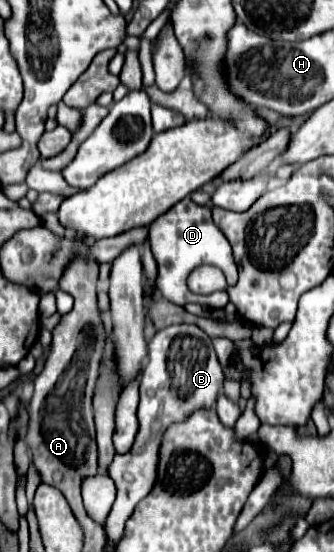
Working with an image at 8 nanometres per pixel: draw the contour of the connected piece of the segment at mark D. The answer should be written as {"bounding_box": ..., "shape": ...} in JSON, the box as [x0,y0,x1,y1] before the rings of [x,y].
{"bounding_box":[148,197,238,309],"shape":[[[190,197],[182,199],[180,203],[176,203],[172,209],[168,209],[164,215],[160,215],[150,225],[148,241],[150,241],[150,249],[152,249],[152,255],[156,257],[156,265],[158,265],[156,285],[168,301],[172,301],[174,305],[198,303],[198,305],[204,305],[210,309],[226,307],[226,303],[228,303],[226,291],[216,291],[212,295],[188,295],[188,285],[186,285],[188,273],[194,267],[204,265],[204,263],[216,265],[222,271],[226,271],[228,285],[234,285],[238,281],[238,269],[236,269],[236,261],[232,257],[232,247],[230,247],[228,239],[224,237],[224,233],[220,233],[220,229],[214,225],[210,207],[200,207]]]}

